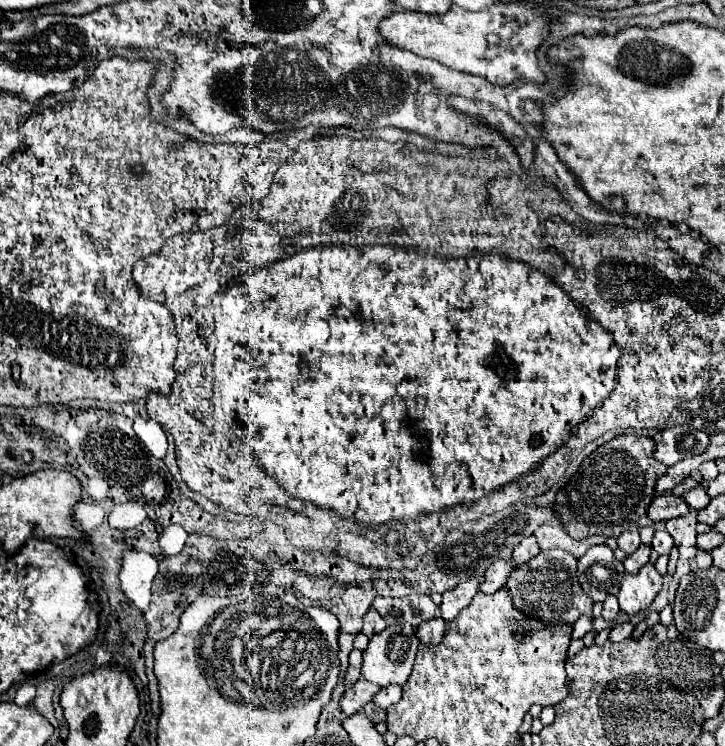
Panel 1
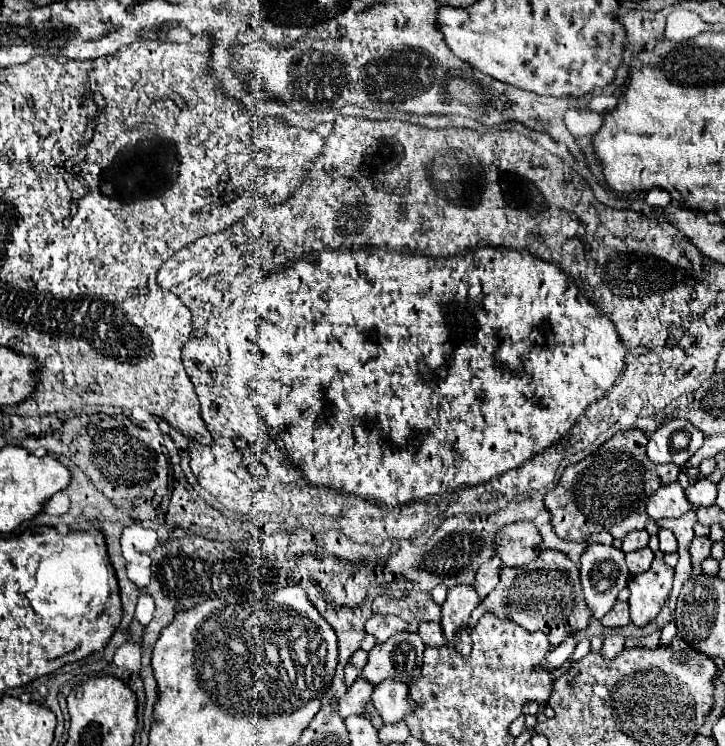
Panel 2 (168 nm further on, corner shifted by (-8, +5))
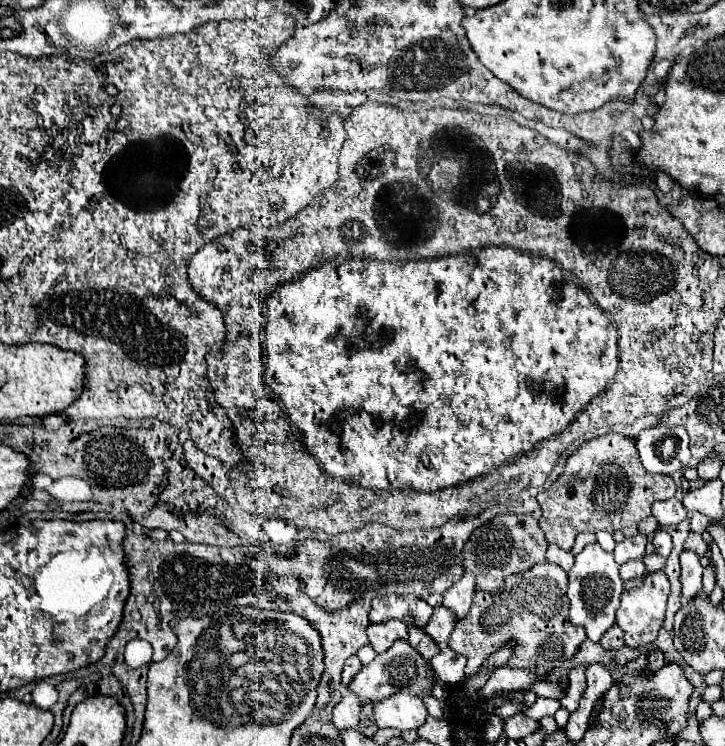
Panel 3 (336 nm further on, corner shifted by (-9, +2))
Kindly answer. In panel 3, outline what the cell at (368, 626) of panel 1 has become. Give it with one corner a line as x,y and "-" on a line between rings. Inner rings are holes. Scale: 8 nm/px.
382,622
382,624
370,624
368,626
368,638
370,638
370,646
382,654
388,650
388,646
392,646
396,640
406,640
408,638
408,628
404,626
404,622

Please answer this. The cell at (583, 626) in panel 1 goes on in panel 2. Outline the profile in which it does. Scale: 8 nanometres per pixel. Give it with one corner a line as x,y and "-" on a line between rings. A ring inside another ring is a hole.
567,635
565,641
555,651
551,651
551,655
547,655
547,659
549,659
547,667
563,665
569,659
569,655
575,651
575,647
577,647
577,637
575,635

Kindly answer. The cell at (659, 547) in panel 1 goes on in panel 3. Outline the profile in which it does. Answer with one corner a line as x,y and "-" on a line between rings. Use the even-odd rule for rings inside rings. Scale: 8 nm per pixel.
658,530
658,532
654,534
652,544
654,544
654,548
656,548
656,554
660,554
660,556
664,556
664,558
672,552
672,538
668,538
668,534
666,534
664,530

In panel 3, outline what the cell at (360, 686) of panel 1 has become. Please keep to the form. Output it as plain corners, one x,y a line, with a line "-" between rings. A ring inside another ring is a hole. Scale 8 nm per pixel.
348,692
336,706
334,706
334,714
332,714
332,722
338,730
346,730
346,728
356,728
358,726
358,716
360,716
360,702
356,698
356,694

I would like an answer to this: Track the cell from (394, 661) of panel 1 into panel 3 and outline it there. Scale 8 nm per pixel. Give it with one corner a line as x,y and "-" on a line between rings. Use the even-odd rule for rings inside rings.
394,642
392,648
388,648
388,652
378,654
368,666
364,666
360,670
360,674
354,676
350,690
362,698
364,702
380,702
392,694
404,692
404,694
412,694
412,696
430,696
432,694
432,686
434,686
434,678
424,678
424,674
428,674
430,664
424,662
424,658
420,658
420,654
416,654
416,650
412,650
412,646
408,646
408,642

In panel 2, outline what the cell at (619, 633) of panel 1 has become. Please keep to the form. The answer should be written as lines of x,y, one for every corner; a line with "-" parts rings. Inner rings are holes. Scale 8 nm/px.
609,635
603,641
601,653
607,653
607,657
613,657
613,655
617,655
623,649
623,643
625,643
625,637
623,635

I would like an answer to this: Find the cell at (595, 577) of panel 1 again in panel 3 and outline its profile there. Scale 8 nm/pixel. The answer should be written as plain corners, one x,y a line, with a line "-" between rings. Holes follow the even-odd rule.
600,544
586,546
574,562
574,568
568,572
568,598
570,598
570,620
576,626
584,626
592,642
600,642
602,634
614,624
616,606
620,602
622,586
618,566
610,552
604,552

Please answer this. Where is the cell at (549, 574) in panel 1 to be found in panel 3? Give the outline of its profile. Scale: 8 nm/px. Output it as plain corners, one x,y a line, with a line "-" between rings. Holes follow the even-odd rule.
542,562
524,574
506,578
504,586
496,590
496,594
476,592
468,616
456,622
456,628
448,638
448,646
468,660
464,668
466,678
478,674
484,660
504,648
506,642
514,642
508,666
528,670
538,678
546,678
552,670
570,662
586,640
586,634
582,626
570,624
566,586
566,572

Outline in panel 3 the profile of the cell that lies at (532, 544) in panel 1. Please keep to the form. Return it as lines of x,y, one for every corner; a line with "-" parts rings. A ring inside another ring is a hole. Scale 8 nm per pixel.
498,514
472,532
462,548
464,570
474,574
476,590
496,590
510,574
520,574
546,560
548,542
532,514

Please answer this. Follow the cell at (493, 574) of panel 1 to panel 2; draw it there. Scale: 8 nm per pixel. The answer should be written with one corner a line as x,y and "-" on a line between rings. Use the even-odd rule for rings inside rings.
493,557
483,567
479,567
473,585
481,599
485,599
485,595
489,595
495,589
495,585
499,583
499,571
501,571
501,559
497,559
497,557

